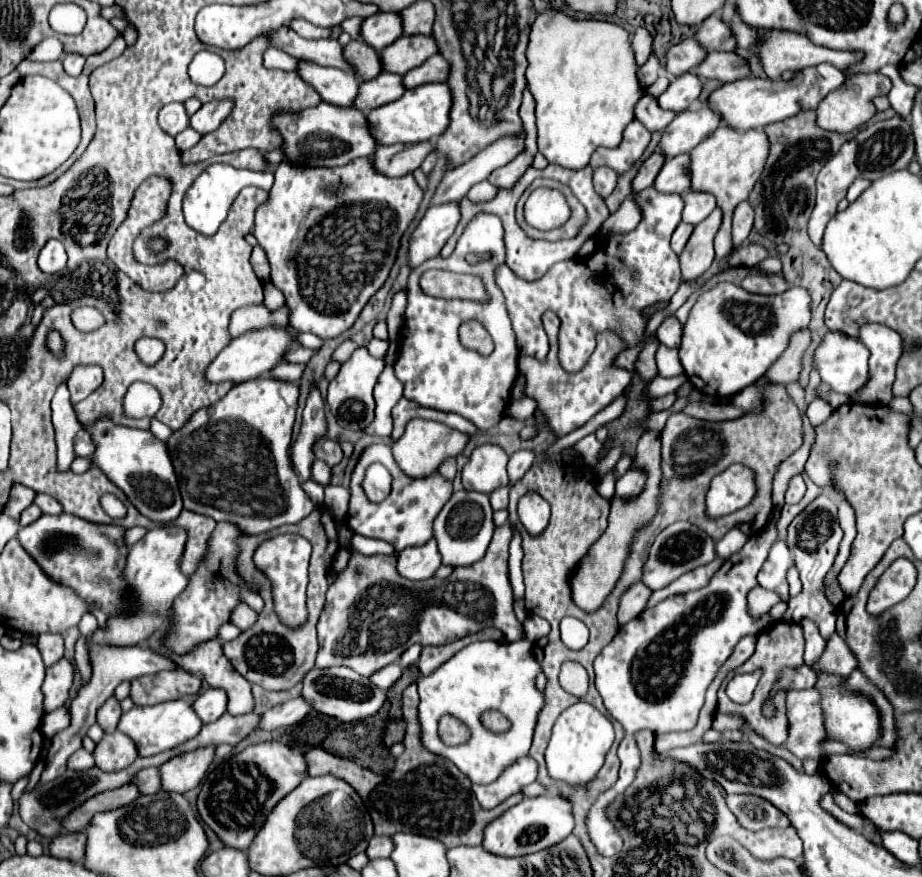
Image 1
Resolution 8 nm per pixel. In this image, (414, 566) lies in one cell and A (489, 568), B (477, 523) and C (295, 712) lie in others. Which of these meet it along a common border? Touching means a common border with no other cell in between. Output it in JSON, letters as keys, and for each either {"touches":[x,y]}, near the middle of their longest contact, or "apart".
{"A":{"touches":[404,576]},"B":{"touches":[438,549]},"C":"apart"}

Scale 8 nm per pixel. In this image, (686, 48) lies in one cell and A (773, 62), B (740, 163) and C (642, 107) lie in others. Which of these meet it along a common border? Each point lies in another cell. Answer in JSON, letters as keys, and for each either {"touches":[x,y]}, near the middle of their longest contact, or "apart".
{"A":"apart","B":"apart","C":"apart"}

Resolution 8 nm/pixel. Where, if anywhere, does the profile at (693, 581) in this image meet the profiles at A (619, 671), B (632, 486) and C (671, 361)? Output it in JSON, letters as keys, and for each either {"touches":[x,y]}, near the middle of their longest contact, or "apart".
{"A":{"touches":[689,590]},"B":"apart","C":"apart"}

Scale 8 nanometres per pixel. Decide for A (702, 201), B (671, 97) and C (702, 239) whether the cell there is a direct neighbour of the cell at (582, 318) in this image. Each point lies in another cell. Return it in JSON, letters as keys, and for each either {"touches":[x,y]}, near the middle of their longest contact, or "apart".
{"A":{"touches":[683,208]},"B":"apart","C":{"touches":[680,268]}}

